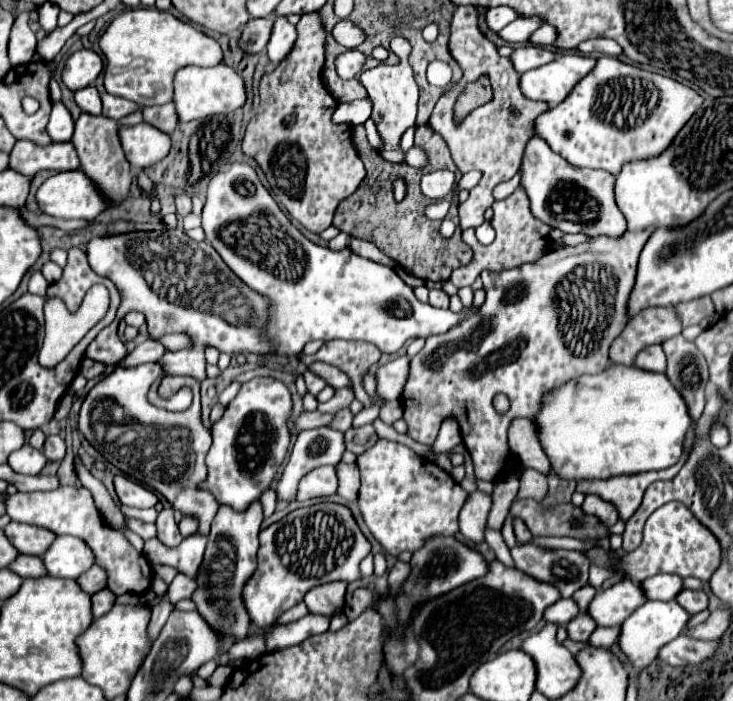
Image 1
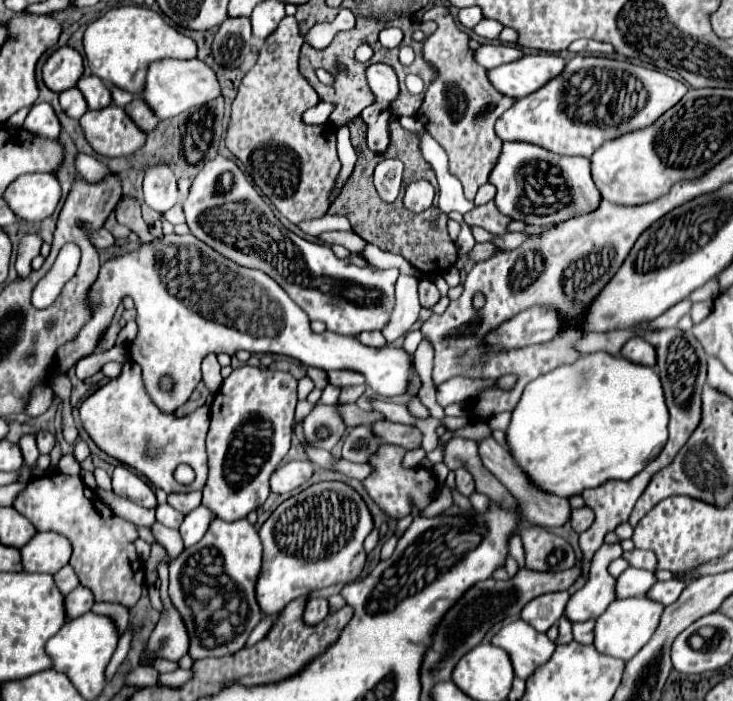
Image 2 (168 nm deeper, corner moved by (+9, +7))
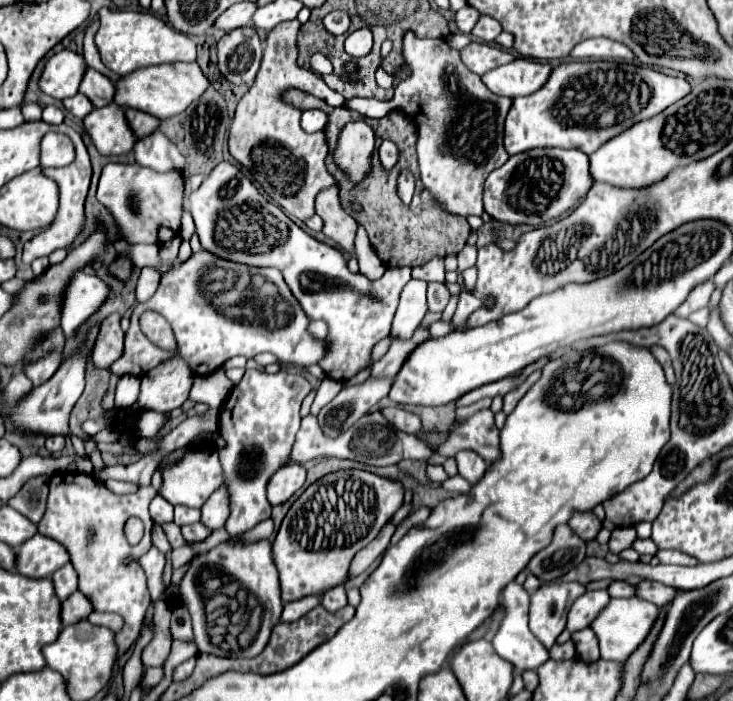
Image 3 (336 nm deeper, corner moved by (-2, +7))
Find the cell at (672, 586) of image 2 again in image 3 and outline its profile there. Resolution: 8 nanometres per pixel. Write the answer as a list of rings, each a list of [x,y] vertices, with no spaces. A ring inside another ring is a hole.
[[[639,582],[635,596],[641,596],[643,600],[653,602],[655,606],[661,608],[661,606],[669,604],[669,602],[675,598],[675,594],[677,594],[675,588],[665,586],[665,584],[661,584],[661,582]]]

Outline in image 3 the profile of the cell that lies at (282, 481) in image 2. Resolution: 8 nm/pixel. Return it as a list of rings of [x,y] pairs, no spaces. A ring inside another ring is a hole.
[[[287,464],[279,468],[271,480],[267,482],[267,500],[271,506],[287,502],[295,490],[299,490],[305,482],[305,468],[299,464]]]

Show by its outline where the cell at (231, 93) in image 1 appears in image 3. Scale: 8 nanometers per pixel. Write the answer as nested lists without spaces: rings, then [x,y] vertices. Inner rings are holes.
[[[175,62],[175,64],[159,64],[159,66],[147,66],[147,68],[137,68],[135,72],[123,76],[115,84],[115,98],[113,102],[117,106],[125,108],[135,108],[141,112],[147,112],[159,120],[171,118],[175,114],[181,114],[193,100],[197,100],[209,86],[209,80],[197,66],[197,62],[185,64],[185,62]]]

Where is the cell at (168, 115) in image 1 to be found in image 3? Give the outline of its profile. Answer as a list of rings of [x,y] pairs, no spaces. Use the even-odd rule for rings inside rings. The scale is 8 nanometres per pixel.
[[[133,108],[125,110],[125,118],[127,118],[127,124],[135,132],[137,138],[145,138],[159,128],[159,118],[151,116],[151,114],[143,114],[143,112],[133,110]]]

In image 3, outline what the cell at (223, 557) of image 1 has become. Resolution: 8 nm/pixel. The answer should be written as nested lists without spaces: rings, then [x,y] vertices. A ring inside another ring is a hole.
[[[267,540],[249,546],[221,542],[207,554],[195,556],[179,592],[191,614],[199,652],[213,656],[259,656],[271,638],[271,628],[281,620],[283,612],[279,576]]]

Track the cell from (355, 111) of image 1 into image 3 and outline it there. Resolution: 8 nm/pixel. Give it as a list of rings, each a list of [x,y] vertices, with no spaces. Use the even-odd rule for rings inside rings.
[[[305,110],[301,116],[301,128],[305,132],[319,132],[327,124],[327,116],[321,110]]]

